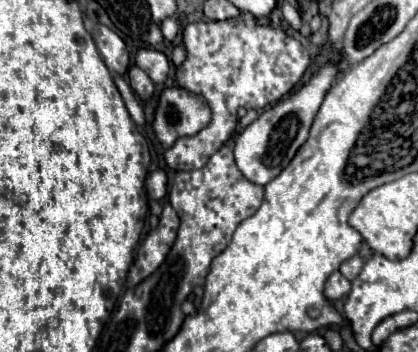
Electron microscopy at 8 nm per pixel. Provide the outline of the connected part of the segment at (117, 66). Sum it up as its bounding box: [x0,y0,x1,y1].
[92,24,130,74]

